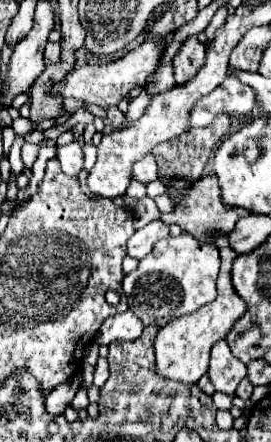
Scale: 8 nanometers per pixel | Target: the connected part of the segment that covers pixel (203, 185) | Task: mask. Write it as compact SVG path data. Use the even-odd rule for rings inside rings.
M205 175L205 177L201 177L199 181L195 181L191 187L187 187L183 191L183 195L179 197L179 201L177 201L177 205L175 205L175 209L171 213L161 213L159 219L163 223L167 223L167 225L177 223L183 231L191 233L193 237L205 239L207 233L213 231L213 229L221 229L225 233L231 231L235 227L237 219L243 217L243 215L247 215L247 213L249 213L247 209L225 205L223 199L221 199L221 187L219 187L217 175Z

